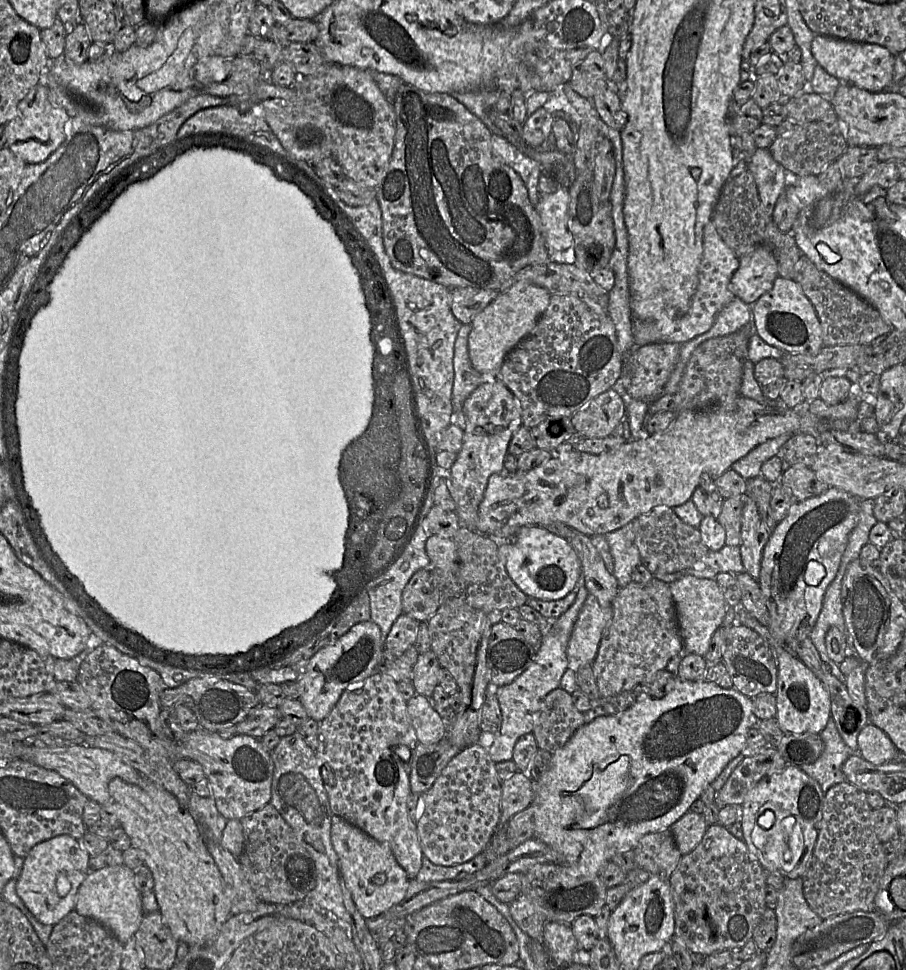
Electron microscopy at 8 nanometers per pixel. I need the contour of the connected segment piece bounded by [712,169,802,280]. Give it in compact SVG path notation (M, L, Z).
M746 169L738 177L729 179L720 193L712 214L712 221L724 242L741 259L759 246L765 246L773 253L778 267L778 275L796 280L796 271L802 253L791 233L781 232L768 216L760 201L753 175Z

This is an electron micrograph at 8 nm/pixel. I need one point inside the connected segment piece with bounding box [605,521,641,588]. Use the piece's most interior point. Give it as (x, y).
(626, 556)

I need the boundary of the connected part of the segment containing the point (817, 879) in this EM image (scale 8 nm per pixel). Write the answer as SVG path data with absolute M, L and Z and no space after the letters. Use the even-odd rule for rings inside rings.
M847 781L825 792L818 837L808 868L801 877L807 903L822 919L880 909L877 894L888 861L883 843L872 826L871 814L867 792Z

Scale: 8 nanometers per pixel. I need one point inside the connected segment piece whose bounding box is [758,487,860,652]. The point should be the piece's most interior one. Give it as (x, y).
(800, 560)

